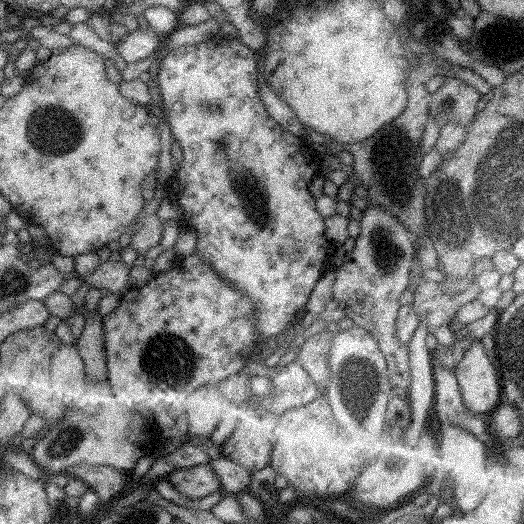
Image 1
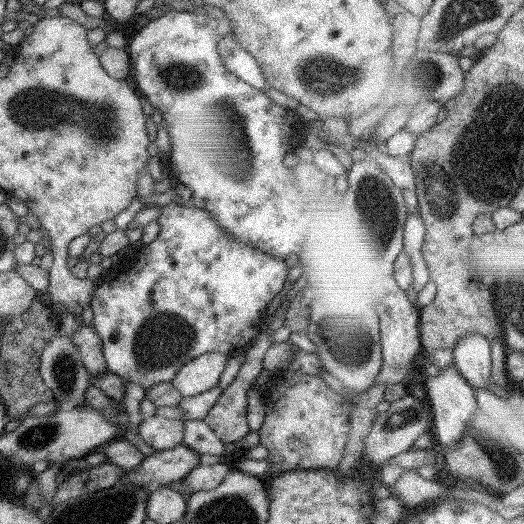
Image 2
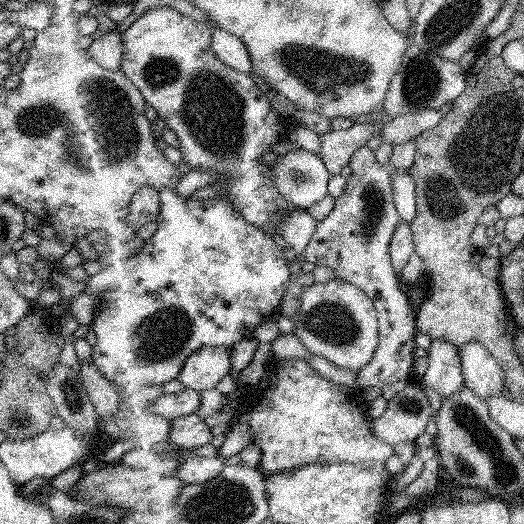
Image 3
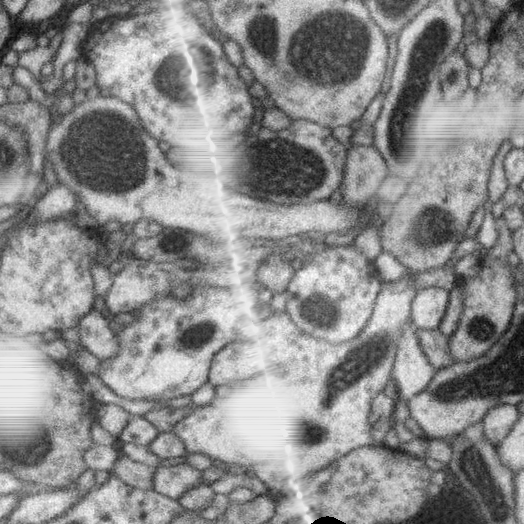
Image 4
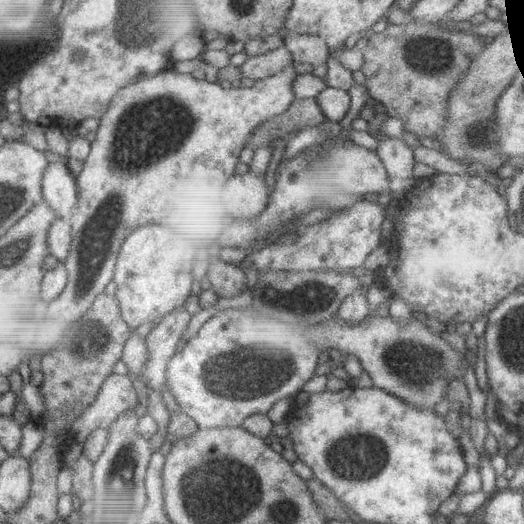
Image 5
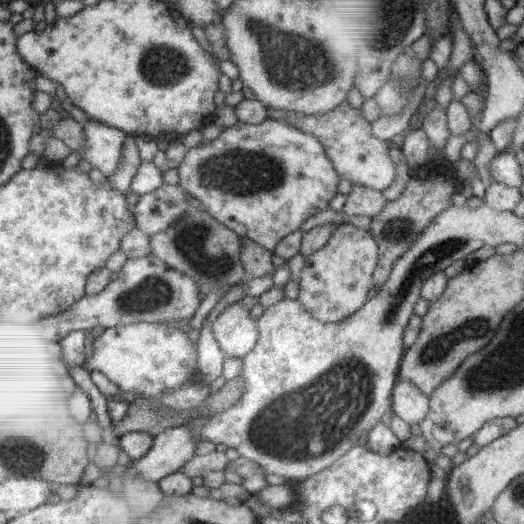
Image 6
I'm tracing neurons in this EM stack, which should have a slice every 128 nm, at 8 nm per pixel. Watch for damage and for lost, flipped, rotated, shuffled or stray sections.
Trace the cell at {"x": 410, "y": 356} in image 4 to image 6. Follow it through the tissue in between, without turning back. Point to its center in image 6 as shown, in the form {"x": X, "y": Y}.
{"x": 408, "y": 403}

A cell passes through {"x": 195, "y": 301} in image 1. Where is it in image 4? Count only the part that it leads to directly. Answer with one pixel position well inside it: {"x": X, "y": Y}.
{"x": 168, "y": 352}

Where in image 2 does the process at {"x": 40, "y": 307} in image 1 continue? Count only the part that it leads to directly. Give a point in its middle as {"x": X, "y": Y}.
{"x": 5, "y": 294}

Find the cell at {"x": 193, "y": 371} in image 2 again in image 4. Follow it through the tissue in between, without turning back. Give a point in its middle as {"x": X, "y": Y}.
{"x": 236, "y": 362}

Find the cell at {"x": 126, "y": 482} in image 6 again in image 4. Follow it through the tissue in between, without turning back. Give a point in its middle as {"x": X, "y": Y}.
{"x": 139, "y": 477}

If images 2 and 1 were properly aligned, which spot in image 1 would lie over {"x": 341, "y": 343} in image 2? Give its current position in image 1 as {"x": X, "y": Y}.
{"x": 347, "y": 379}

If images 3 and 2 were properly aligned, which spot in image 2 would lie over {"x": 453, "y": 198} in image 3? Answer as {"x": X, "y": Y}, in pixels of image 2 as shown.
{"x": 455, "y": 206}

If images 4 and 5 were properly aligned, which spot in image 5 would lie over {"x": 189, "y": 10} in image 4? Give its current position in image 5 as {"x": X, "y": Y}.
{"x": 356, "y": 510}

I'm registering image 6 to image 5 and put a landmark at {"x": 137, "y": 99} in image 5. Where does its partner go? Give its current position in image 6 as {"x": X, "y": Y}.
{"x": 312, "y": 459}

